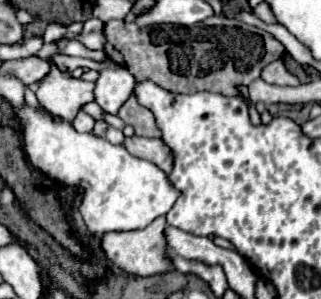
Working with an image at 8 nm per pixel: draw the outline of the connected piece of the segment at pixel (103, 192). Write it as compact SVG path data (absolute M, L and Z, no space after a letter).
M24 106L16 112L16 116L22 122L24 132L24 152L32 166L46 172L50 178L56 178L64 182L66 186L78 186L78 192L82 196L80 216L88 228L88 232L98 238L106 232L130 232L130 230L142 230L150 222L154 222L158 216L166 216L174 202L180 198L180 190L174 188L174 184L168 180L166 172L162 172L156 164L150 164L148 160L132 156L124 146L114 146L106 138L98 138L94 134L80 134L72 128L70 122L54 122L48 112L38 112L30 106Z

